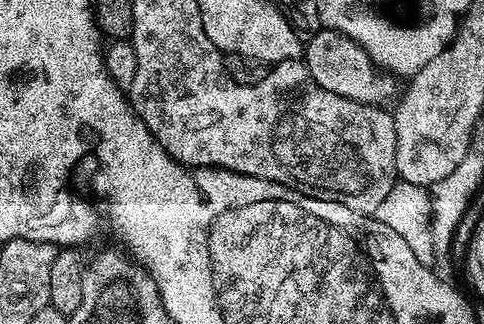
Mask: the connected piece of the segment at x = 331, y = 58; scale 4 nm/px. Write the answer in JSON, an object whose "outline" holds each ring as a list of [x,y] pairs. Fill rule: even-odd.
{"outline":[[[322,28],[307,39],[304,63],[320,87],[358,103],[384,106],[393,97],[394,100],[400,92],[397,86],[399,83],[393,75],[380,70],[356,41],[336,30]]]}

